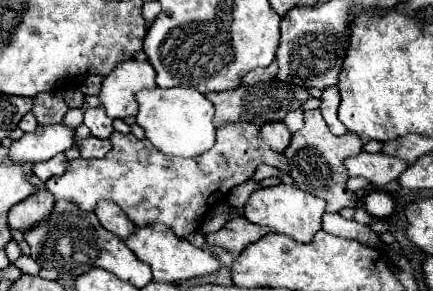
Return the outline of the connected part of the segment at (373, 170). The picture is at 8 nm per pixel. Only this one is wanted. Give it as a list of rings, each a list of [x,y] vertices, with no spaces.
[[[362,151],[356,157],[348,157],[344,161],[350,177],[364,177],[376,187],[384,187],[386,183],[398,179],[402,171],[406,171],[406,163],[398,157],[386,157],[384,153],[366,153]]]

